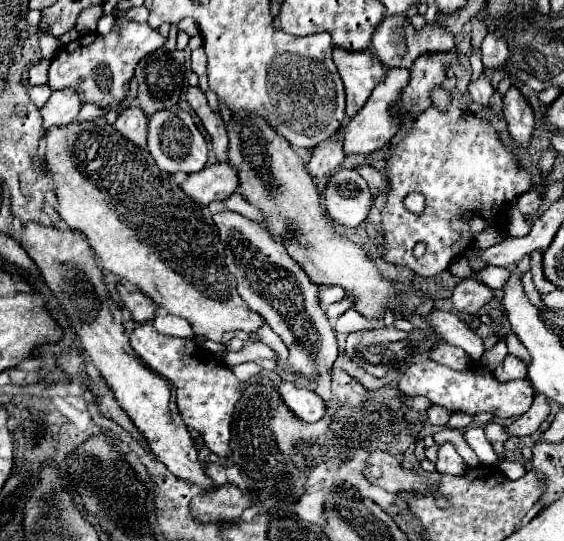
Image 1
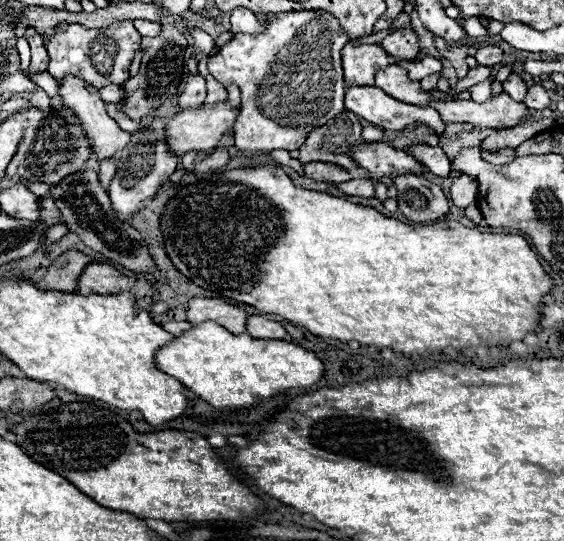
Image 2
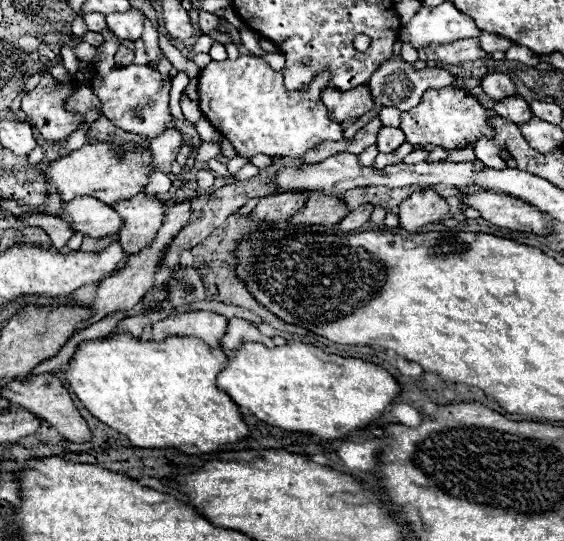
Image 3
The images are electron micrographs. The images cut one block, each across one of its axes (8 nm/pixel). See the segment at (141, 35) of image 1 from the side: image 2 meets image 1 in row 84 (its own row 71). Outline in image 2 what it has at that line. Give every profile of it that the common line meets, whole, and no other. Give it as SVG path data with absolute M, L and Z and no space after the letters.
M122 20L120 24L110 24L108 28L84 28L80 24L68 24L66 30L54 28L52 32L44 32L42 38L46 40L46 50L50 56L48 72L62 80L66 74L78 76L86 80L94 88L104 88L108 84L124 84L130 74L128 66L134 60L134 54L140 48L140 34L132 26L130 20Z

